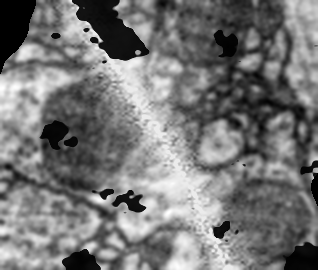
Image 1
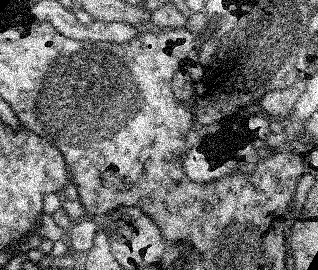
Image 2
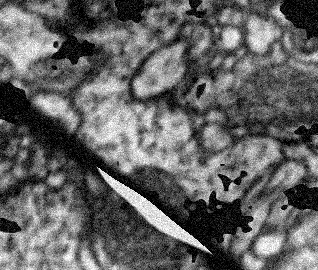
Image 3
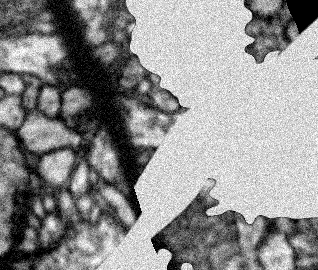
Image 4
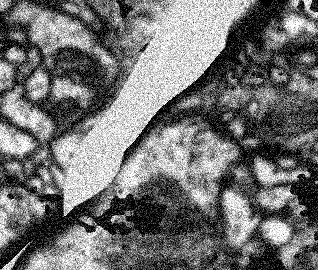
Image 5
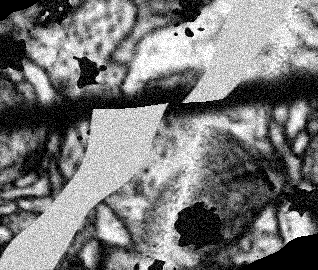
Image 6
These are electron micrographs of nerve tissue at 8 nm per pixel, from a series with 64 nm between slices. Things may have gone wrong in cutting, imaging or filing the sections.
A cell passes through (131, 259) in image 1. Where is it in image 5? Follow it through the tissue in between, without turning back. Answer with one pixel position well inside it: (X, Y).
(15, 143)

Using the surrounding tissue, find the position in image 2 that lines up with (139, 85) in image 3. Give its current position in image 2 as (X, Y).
(191, 168)

